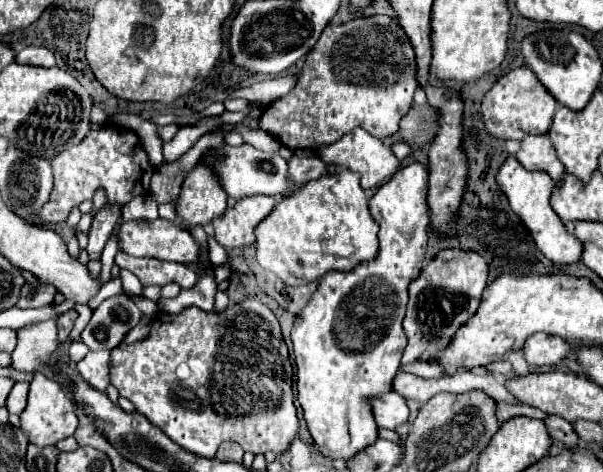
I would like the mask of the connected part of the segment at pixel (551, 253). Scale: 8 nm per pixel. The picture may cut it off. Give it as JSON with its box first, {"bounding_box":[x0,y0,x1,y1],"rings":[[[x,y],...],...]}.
{"bounding_box":[497,157,583,265],"rings":[[[509,157],[497,175],[497,183],[503,189],[503,193],[507,195],[511,209],[523,219],[533,241],[537,243],[537,249],[547,259],[551,259],[555,263],[563,263],[563,265],[571,265],[571,263],[577,263],[581,259],[583,245],[579,243],[577,237],[573,237],[565,229],[563,221],[551,209],[549,199],[551,199],[551,193],[555,189],[555,181],[545,171],[527,171],[519,165],[519,161],[515,157]]]}

